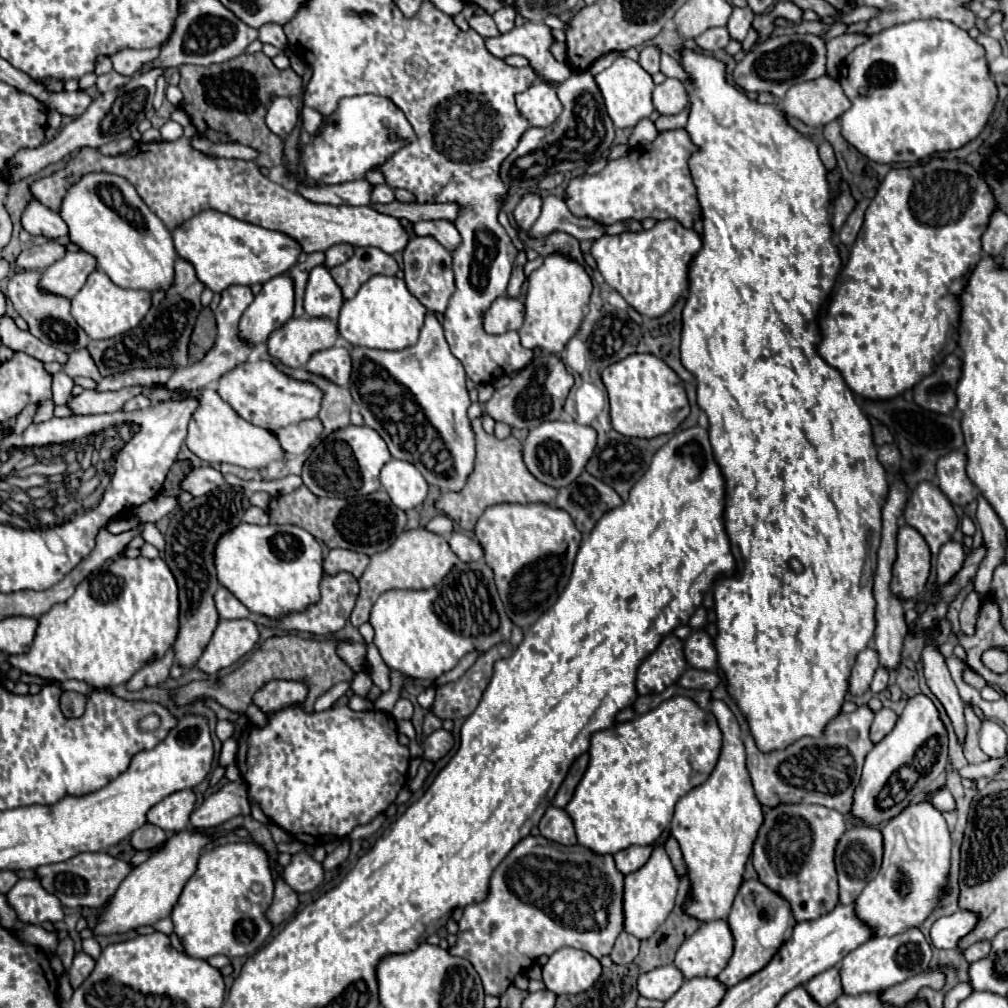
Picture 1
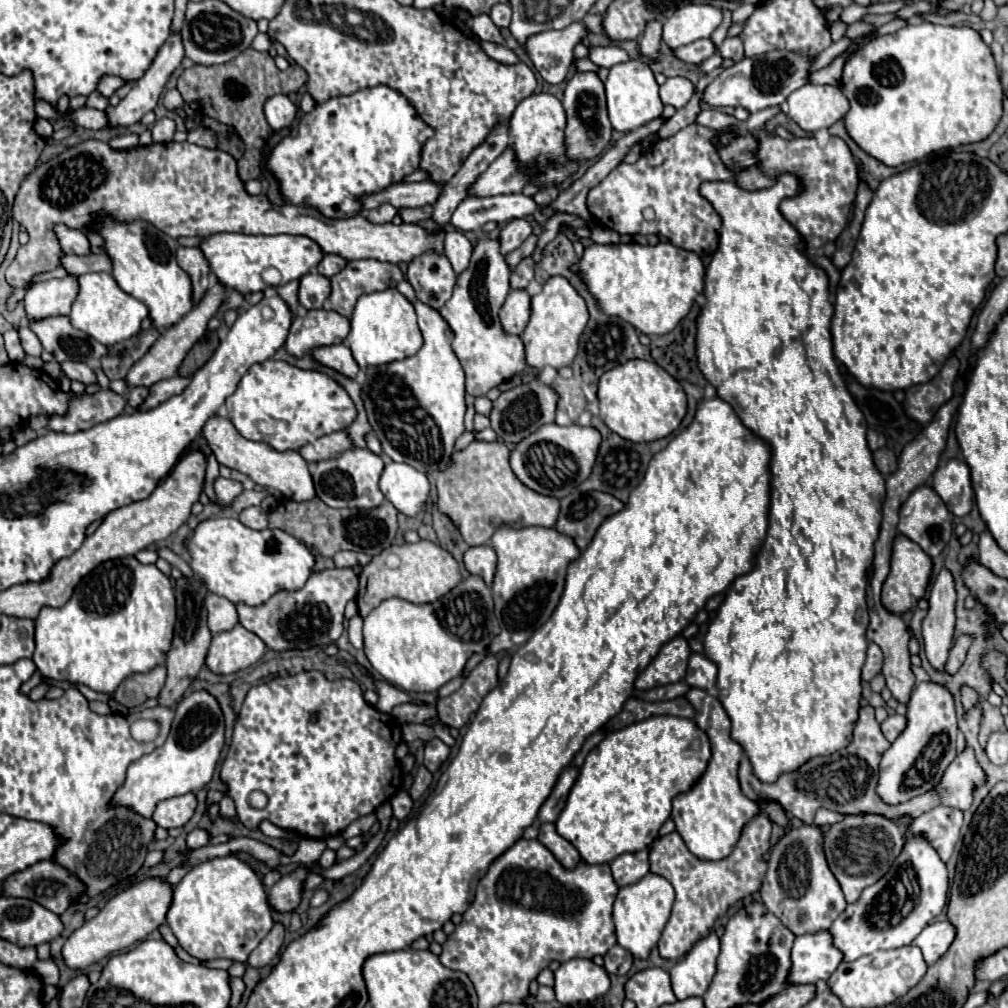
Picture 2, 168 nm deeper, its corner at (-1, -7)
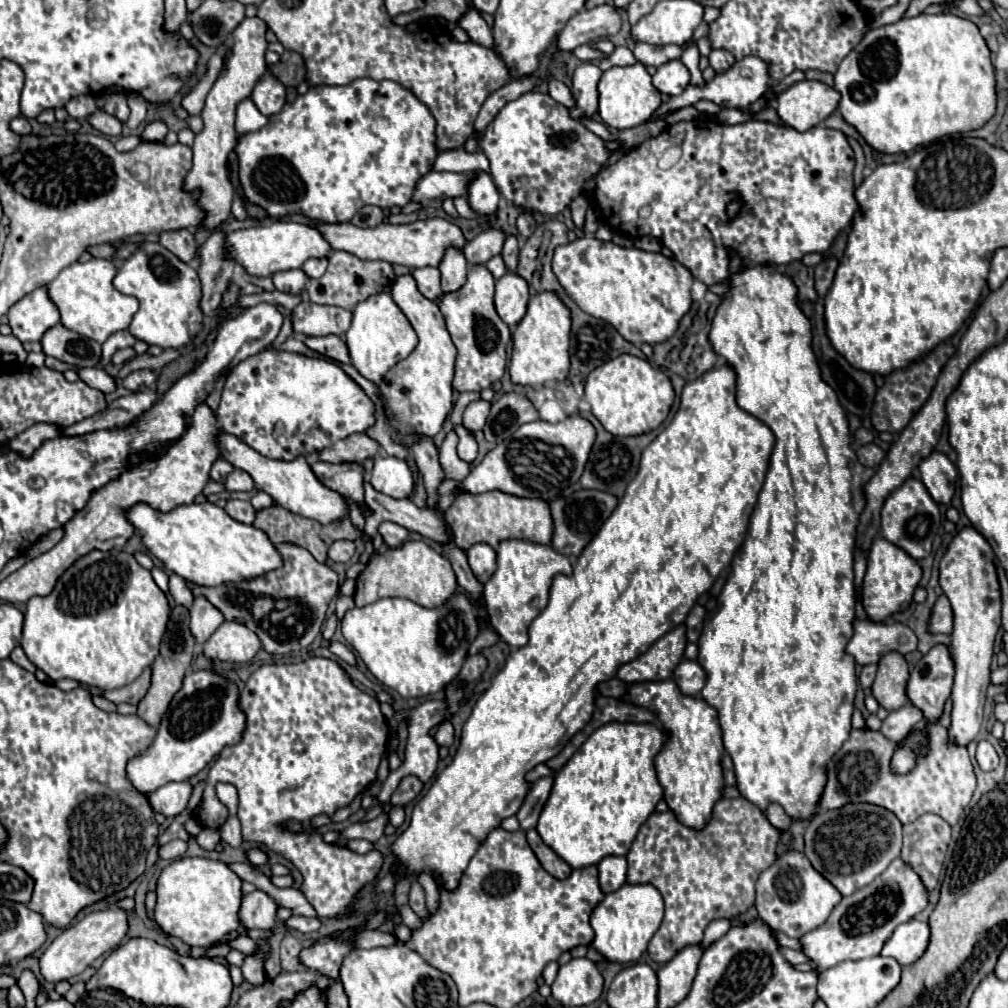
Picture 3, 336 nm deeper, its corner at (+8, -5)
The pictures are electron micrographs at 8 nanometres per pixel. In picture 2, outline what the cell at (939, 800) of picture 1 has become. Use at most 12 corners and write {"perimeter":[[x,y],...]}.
{"perimeter":[[936,806],[908,834],[924,834],[946,862],[962,826],[962,812]]}

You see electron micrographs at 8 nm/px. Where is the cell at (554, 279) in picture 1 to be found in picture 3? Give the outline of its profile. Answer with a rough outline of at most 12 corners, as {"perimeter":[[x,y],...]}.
{"perimeter":[[553,292],[529,300],[513,332],[511,382],[569,372],[571,316]]}

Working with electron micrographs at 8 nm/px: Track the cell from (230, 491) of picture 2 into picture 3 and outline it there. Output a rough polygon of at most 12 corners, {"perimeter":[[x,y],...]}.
{"perimeter":[[235,468],[227,476],[229,492],[253,490],[255,482],[245,470]]}

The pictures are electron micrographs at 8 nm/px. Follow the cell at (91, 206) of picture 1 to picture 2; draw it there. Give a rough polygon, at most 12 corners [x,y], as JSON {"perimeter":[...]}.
{"perimeter":[[92,214],[116,284],[156,328],[192,310],[176,240],[146,220]]}

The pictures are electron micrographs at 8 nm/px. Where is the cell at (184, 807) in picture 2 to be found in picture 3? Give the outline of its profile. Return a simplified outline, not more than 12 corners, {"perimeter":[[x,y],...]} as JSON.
{"perimeter":[[189,780],[169,782],[149,796],[155,812],[177,816],[187,808]]}

